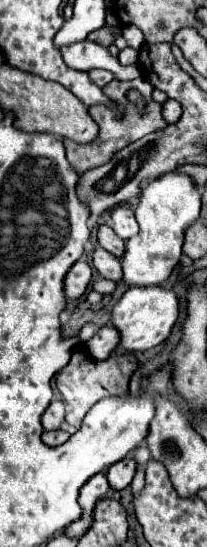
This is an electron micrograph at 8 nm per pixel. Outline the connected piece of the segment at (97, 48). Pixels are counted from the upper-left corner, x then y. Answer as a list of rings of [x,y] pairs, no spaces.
[[[79,41],[67,47],[61,47],[63,59],[71,69],[77,71],[91,71],[91,69],[107,69],[115,75],[117,81],[131,81],[141,77],[137,65],[121,65],[117,57],[113,57],[105,47],[93,41]]]

